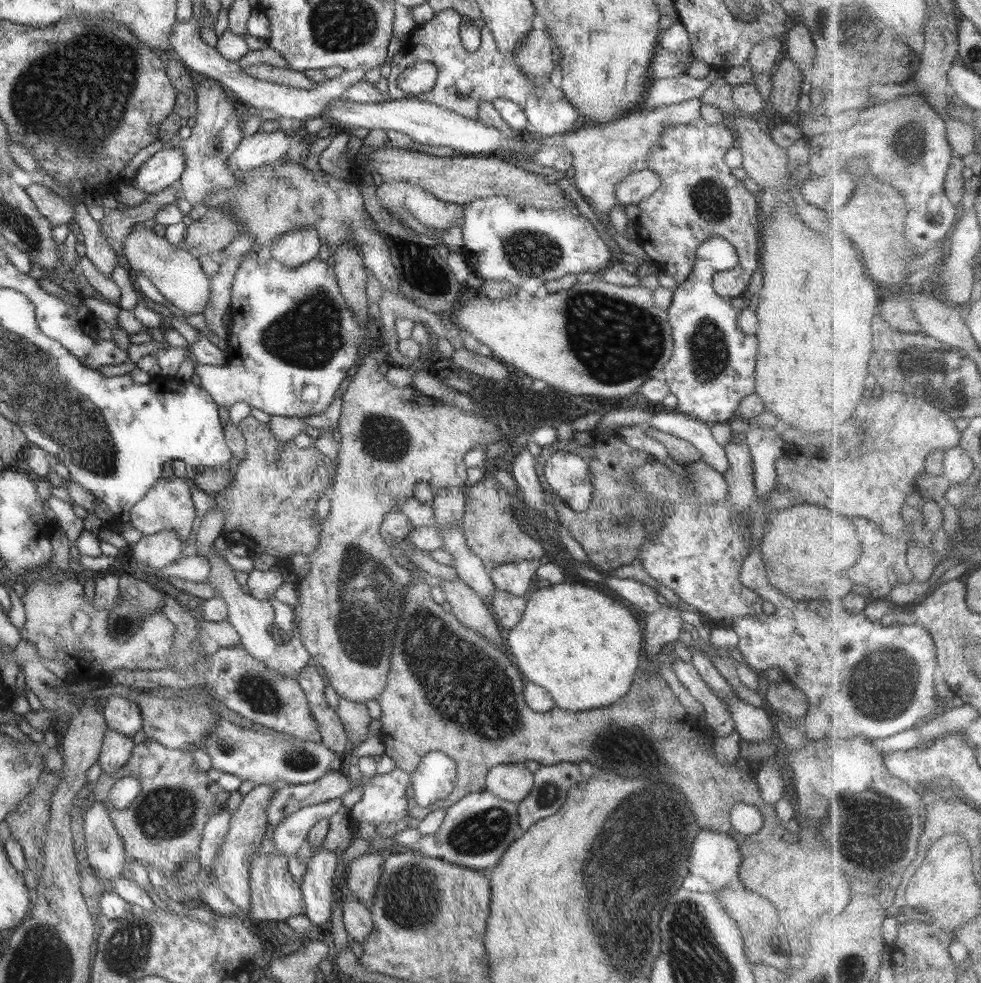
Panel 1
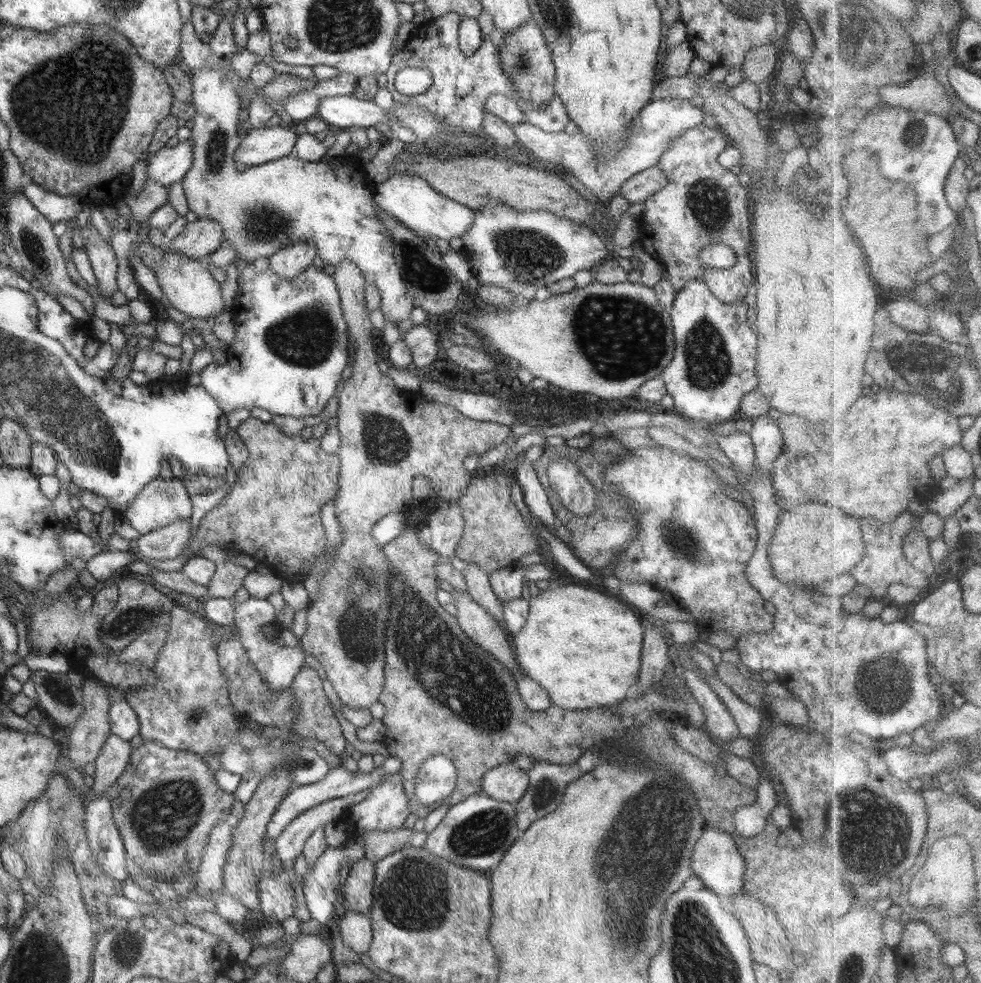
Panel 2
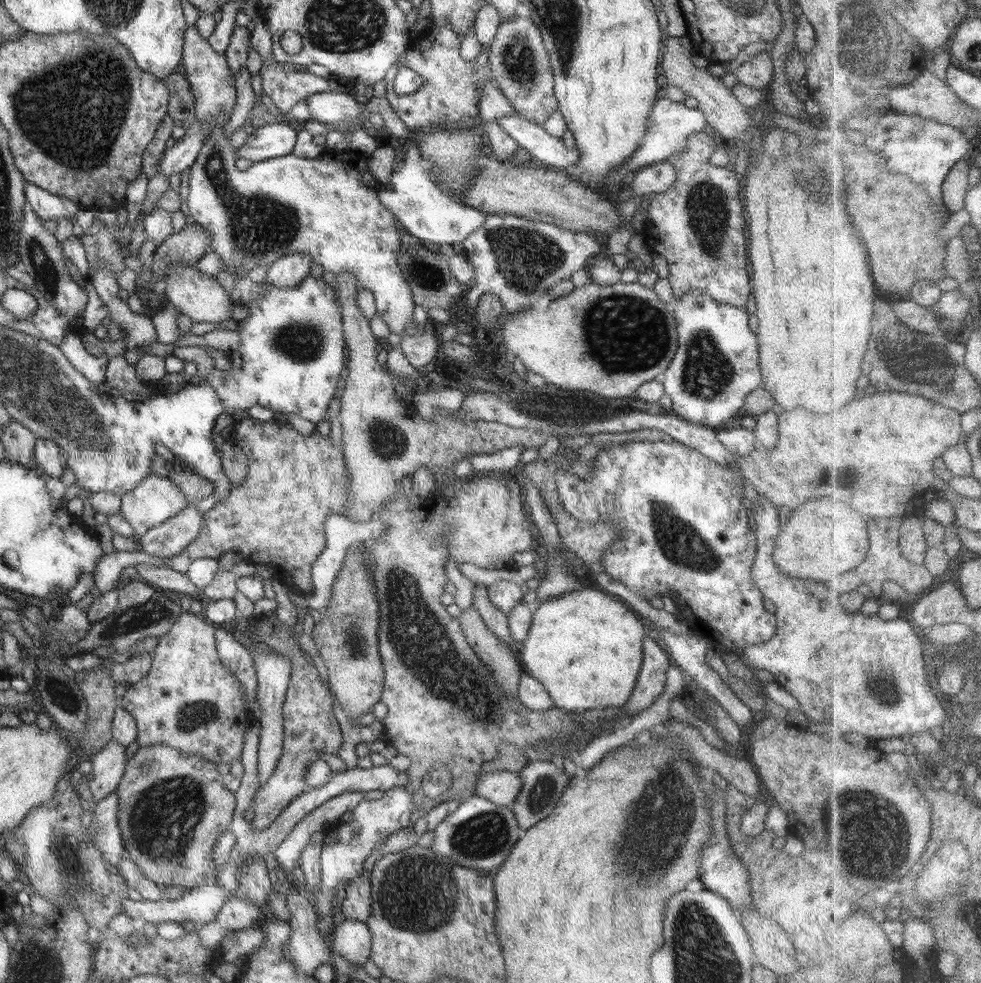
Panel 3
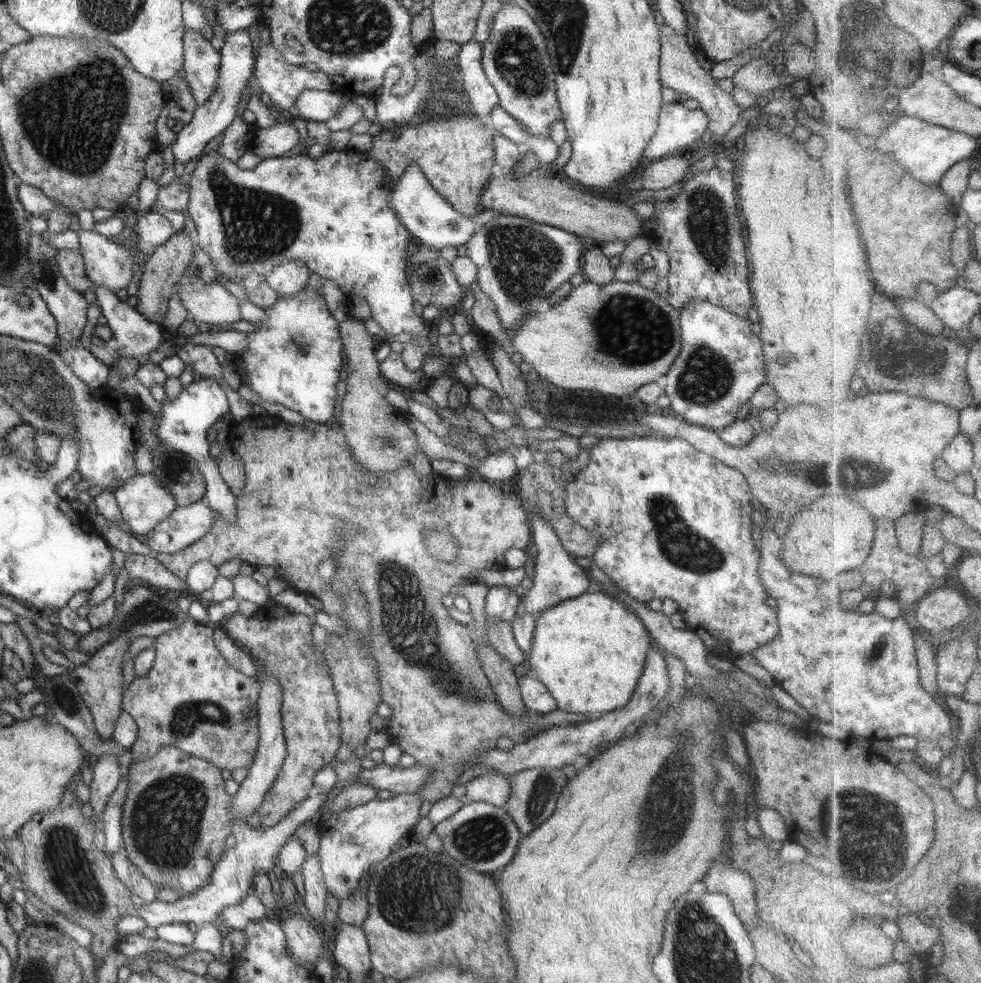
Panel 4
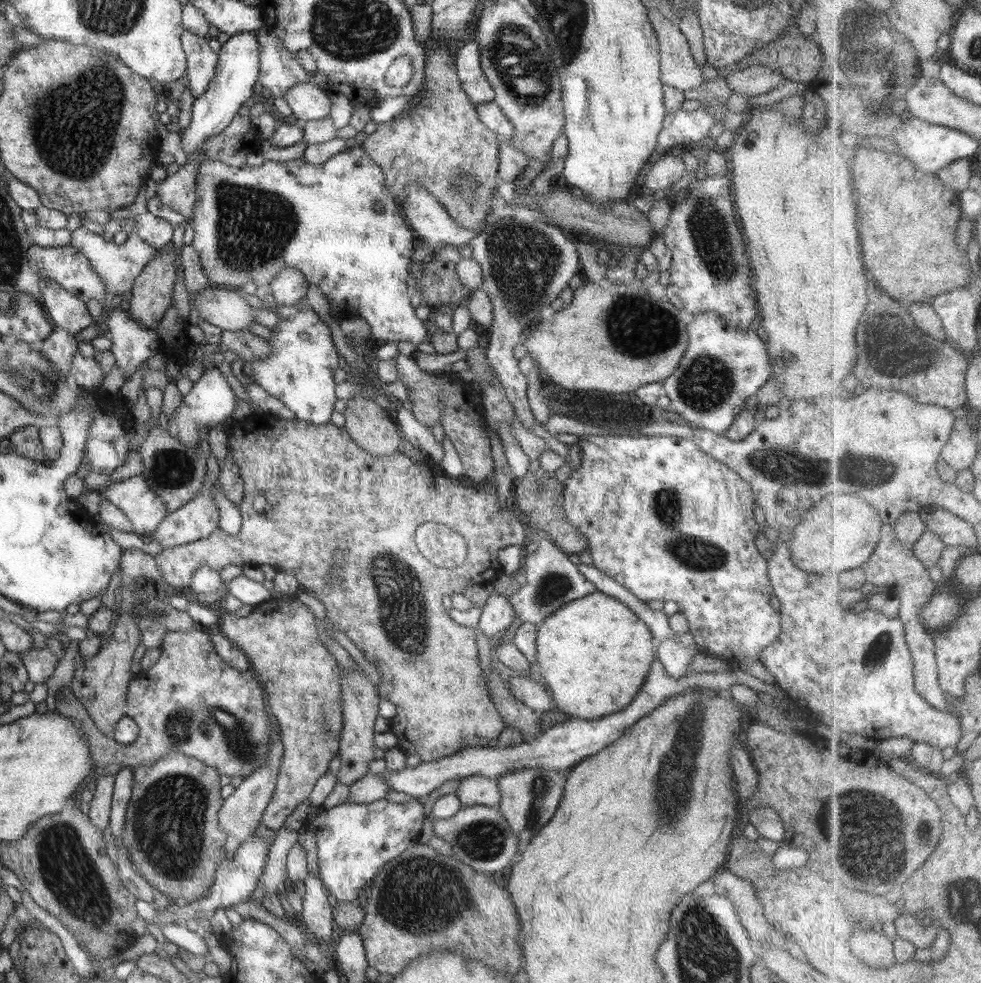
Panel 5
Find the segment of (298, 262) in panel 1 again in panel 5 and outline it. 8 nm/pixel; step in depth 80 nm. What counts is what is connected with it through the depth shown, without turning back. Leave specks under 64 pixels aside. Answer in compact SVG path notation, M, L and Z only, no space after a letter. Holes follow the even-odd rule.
M288 267L274 277L270 286L276 305L292 306L306 298L309 284L301 271Z

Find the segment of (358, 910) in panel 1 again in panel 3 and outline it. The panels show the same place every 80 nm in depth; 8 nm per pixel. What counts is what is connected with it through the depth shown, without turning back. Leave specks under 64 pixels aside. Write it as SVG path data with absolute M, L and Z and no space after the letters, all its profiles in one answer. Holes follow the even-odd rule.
M348 918L330 933L333 953L340 954L354 966L364 965L371 953L372 934L365 922Z

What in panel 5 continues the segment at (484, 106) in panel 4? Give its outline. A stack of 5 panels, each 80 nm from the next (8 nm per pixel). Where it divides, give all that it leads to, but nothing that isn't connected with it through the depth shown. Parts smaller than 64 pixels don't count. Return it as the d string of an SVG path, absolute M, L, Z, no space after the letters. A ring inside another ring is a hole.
M476 40L462 42L456 47L455 67L461 87L474 106L495 100L495 92L483 73L480 49Z

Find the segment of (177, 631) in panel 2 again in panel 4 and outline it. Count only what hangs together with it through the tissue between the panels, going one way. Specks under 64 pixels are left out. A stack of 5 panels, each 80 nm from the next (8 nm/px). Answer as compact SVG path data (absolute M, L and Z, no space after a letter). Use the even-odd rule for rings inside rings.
M192 617L187 618L178 628L158 635L154 639L156 657L145 676L136 676L123 691L122 710L137 722L137 740L132 744L132 763L148 759L162 747L174 746L195 758L210 762L220 771L231 773L238 768L248 768L256 757L258 732L257 699L261 684L257 678L246 676L230 666L213 639L214 626L204 625ZM205 704L214 704L222 712L222 719L214 720L200 712Z

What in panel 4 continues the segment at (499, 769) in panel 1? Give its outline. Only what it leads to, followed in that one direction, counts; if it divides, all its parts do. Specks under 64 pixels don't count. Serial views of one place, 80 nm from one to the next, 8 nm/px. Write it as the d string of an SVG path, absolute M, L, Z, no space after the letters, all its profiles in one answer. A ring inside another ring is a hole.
M483 774L470 779L466 784L468 802L486 802L504 808L510 798L510 776Z

